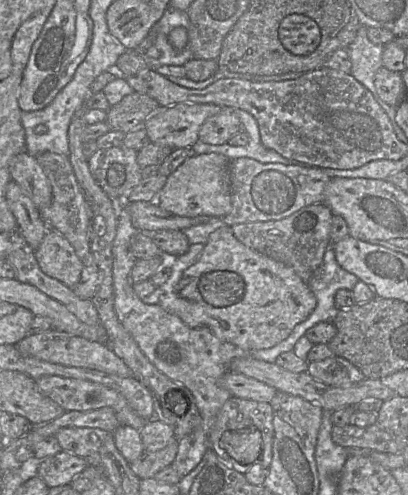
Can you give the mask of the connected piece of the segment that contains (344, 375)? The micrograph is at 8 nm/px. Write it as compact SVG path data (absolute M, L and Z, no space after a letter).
M338 356L308 362L306 372L314 379L333 387L349 387L366 378L358 368Z

